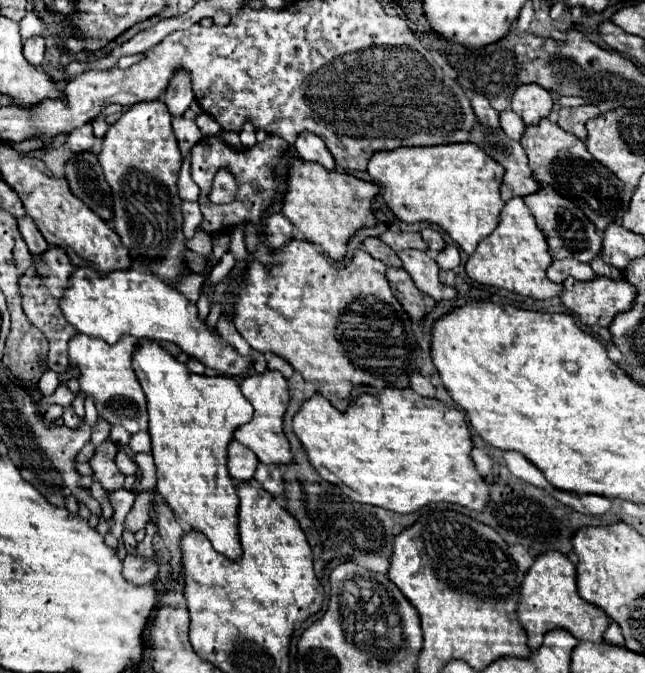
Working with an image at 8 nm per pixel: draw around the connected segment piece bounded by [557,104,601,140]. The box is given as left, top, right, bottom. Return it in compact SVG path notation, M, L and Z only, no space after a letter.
M583 104L583 106L577 106L577 108L561 108L559 110L559 120L557 124L565 130L565 132L571 132L575 134L577 138L585 140L587 136L587 130L585 130L585 122L599 116L599 108L593 106L593 104Z

